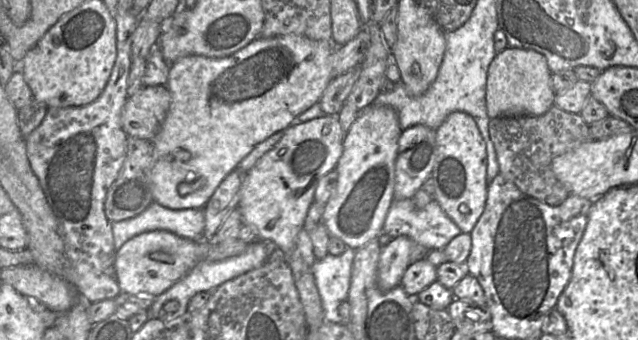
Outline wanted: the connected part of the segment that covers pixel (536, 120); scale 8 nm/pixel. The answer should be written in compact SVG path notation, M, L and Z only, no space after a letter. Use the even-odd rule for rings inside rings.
M553 105L540 116L500 116L490 120L489 136L494 144L499 165L499 173L514 183L520 191L551 206L562 204L570 195L565 186L556 178L551 163L554 158L565 154L581 144L594 140L589 131L589 125L582 116L571 113Z

